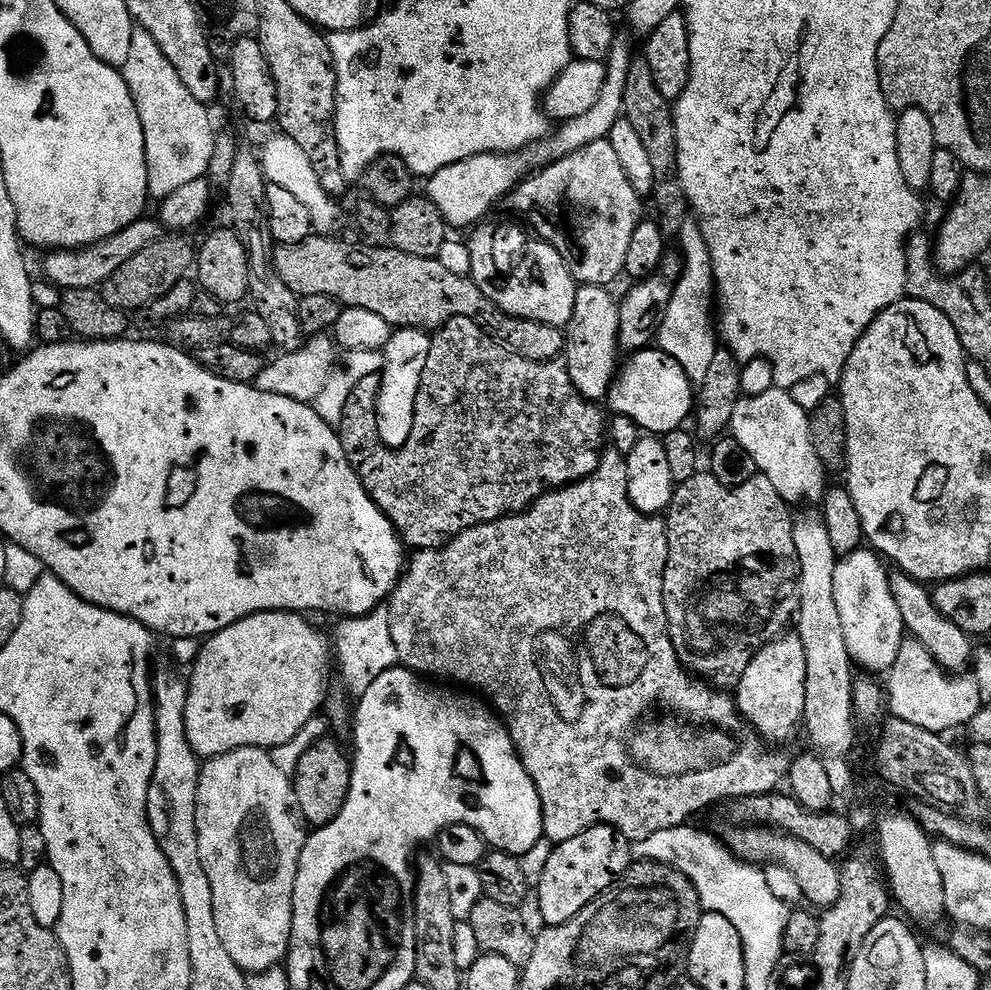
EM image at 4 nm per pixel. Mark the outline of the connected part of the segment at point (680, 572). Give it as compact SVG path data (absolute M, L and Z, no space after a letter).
M701 470L694 478L675 485L671 507L666 512L666 523L668 525L668 565L664 575L664 605L666 606L666 618L669 629L681 632L692 644L676 644L676 657L681 664L688 669L689 673L703 678L711 687L717 690L732 690L739 684L742 674L746 674L746 666L760 649L775 640L777 636L785 631L788 623L793 623L794 617L800 610L800 563L798 562L798 550L794 546L794 515L790 509L789 501L782 499L778 490L774 490L765 476L757 475L746 482L746 486L727 488L718 482L718 478L712 476L711 471Z

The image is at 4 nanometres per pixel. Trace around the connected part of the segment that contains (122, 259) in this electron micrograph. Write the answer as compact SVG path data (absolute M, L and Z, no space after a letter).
M141 218L135 220L126 230L118 230L110 238L106 238L97 244L90 244L87 248L78 248L75 250L52 250L47 253L44 260L44 272L47 283L55 286L57 289L66 288L95 288L99 289L110 278L110 274L116 273L120 267L126 266L134 254L146 250L154 242L162 239L162 228L155 219Z

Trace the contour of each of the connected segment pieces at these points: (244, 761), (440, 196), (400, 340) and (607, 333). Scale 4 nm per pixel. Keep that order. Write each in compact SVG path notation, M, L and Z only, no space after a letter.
M239 748L211 757L200 769L197 790L198 853L213 891L214 921L227 953L245 974L283 965L292 941L294 882L310 825L298 806L293 777L274 766L270 751Z
M512 154L472 156L469 160L454 162L454 166L446 166L434 173L427 181L426 196L448 223L449 229L471 229L483 221L480 219L491 210L492 204L498 203L499 200L501 203L520 183L525 175L523 172L523 162Z
M402 328L393 331L387 346L382 350L384 364L379 375L377 426L378 434L388 448L406 446L411 430L414 429L415 398L421 386L422 373L426 368L431 344L431 337L423 329Z
M585 284L577 287L572 323L566 329L566 367L570 382L586 400L600 402L607 397L618 373L616 355L622 349L618 338L620 305L607 287Z

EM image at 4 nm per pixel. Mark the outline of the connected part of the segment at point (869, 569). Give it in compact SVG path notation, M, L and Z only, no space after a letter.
M861 550L843 557L834 570L834 602L838 602L838 618L842 618L846 650L852 655L853 665L861 664L868 674L887 673L906 638L902 614L898 614L898 602L894 602L888 581L890 572L884 567L885 561L875 551Z

